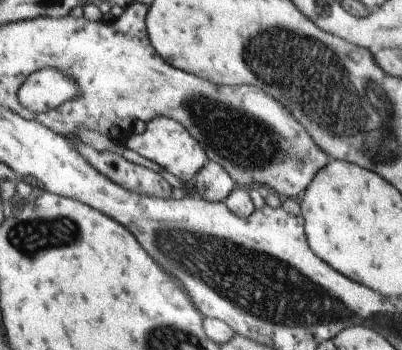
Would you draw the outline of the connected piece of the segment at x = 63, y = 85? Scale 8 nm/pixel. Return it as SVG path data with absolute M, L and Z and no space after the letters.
M56 68L30 74L18 91L20 104L35 113L45 113L76 96L80 96L80 86Z

